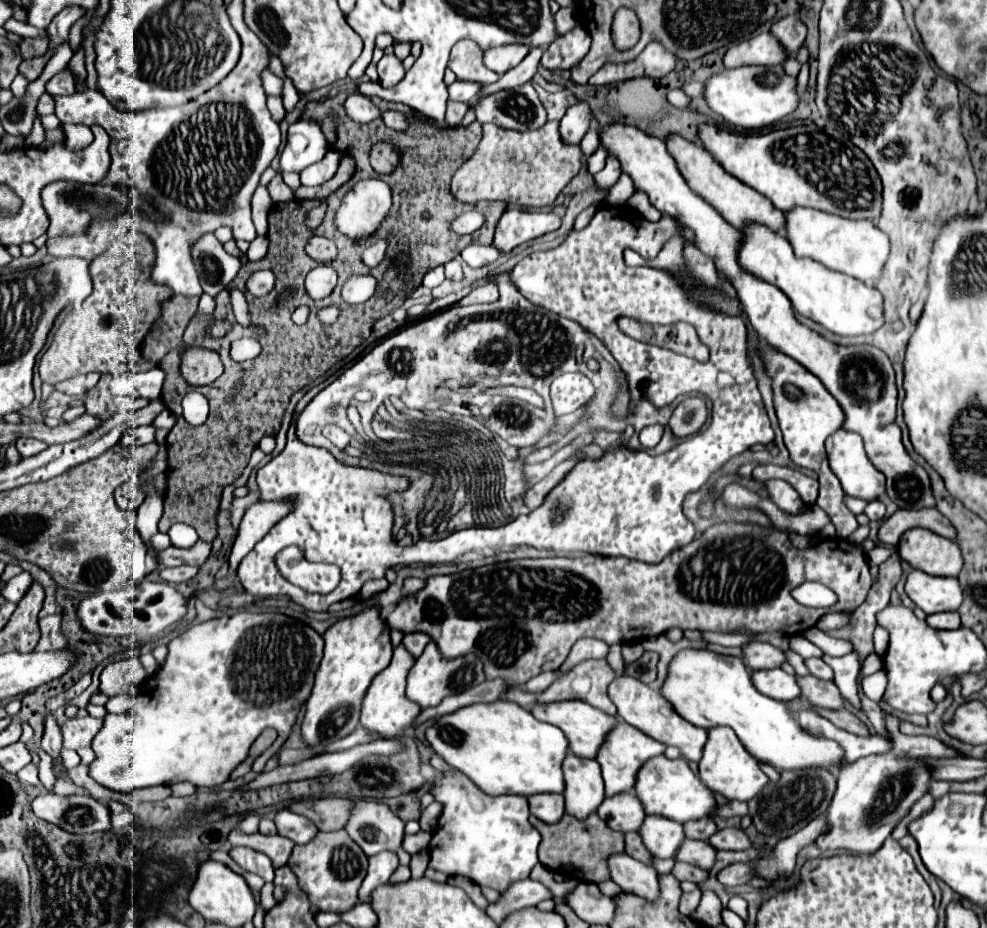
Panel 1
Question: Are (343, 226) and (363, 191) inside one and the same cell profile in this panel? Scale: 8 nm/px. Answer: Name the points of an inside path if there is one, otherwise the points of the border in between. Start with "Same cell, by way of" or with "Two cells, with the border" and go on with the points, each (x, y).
Same cell, by way of (351, 209)

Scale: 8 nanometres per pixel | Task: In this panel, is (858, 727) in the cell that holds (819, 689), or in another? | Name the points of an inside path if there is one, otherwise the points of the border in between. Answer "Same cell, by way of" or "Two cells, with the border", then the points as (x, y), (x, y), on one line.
Two cells, with the border (816, 708), (820, 707), (825, 708), (826, 710), (833, 711), (845, 709)

